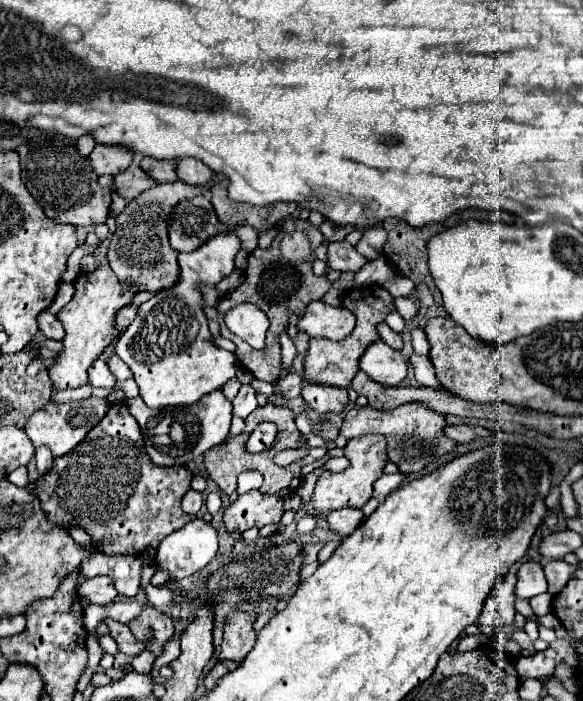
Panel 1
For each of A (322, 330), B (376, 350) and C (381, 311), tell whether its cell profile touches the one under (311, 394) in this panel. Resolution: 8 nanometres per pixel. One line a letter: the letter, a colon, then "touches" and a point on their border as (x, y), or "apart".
A: apart
B: apart
C: touches (324, 383)

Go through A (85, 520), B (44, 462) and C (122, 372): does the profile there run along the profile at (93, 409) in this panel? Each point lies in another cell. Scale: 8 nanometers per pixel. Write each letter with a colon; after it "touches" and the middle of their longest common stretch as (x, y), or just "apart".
A: touches (85, 436)
B: touches (48, 448)
C: apart

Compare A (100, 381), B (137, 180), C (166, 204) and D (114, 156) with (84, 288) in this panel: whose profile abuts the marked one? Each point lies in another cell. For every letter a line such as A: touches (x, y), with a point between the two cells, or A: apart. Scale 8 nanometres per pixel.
A: touches (89, 367)
B: apart
C: touches (117, 278)
D: apart

